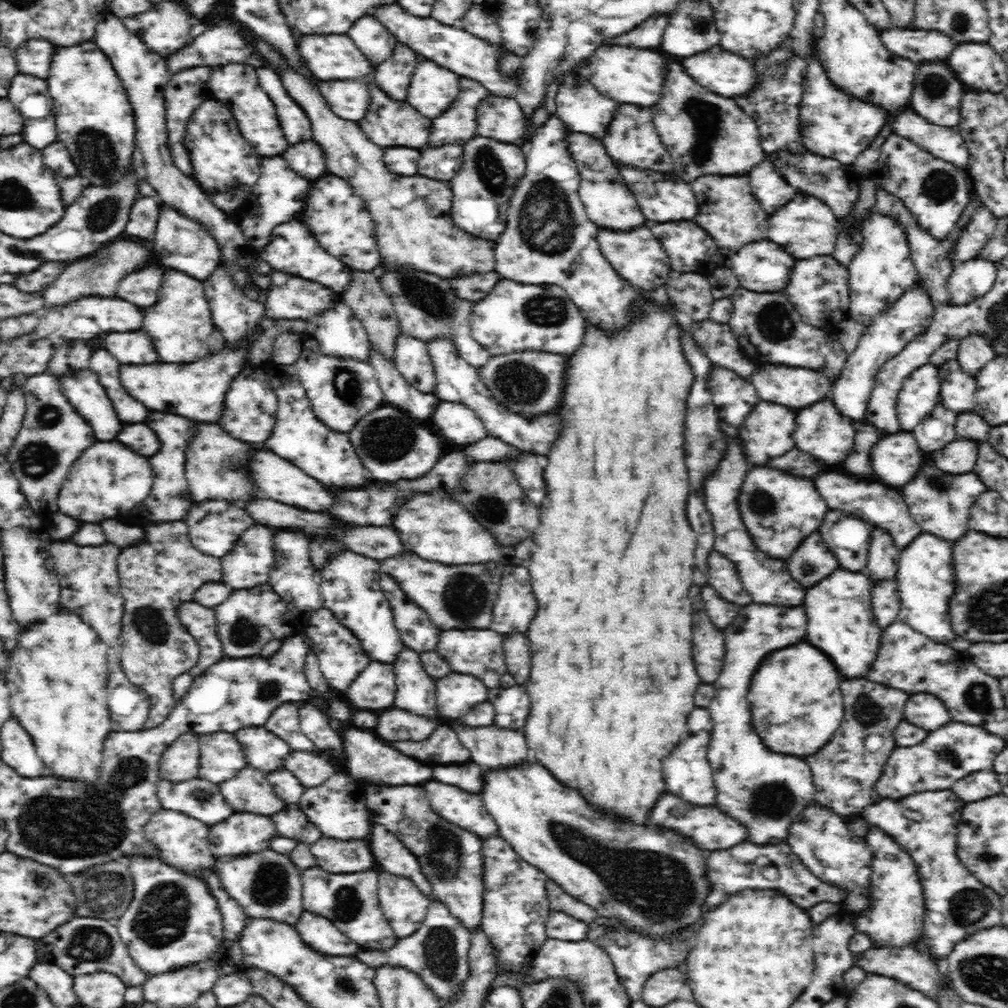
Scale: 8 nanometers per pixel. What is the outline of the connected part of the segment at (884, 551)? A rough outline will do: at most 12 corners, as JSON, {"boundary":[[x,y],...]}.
{"boundary":[[874,528],[865,572],[872,582],[895,578],[900,549]]}

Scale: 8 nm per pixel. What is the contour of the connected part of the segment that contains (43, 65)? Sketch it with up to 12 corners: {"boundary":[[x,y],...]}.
{"boundary":[[25,41],[16,54],[18,72],[47,78],[60,45]]}

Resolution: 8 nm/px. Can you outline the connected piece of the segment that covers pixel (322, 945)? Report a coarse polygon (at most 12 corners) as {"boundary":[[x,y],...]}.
{"boundary":[[303,911],[295,929],[320,953],[356,956],[359,946],[330,919]]}

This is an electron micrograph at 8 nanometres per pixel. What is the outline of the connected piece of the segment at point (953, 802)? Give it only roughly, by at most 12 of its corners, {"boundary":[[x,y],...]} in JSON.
{"boundary":[[952,790],[860,812],[918,868],[928,952],[1001,922],[1002,901],[956,854]]}

